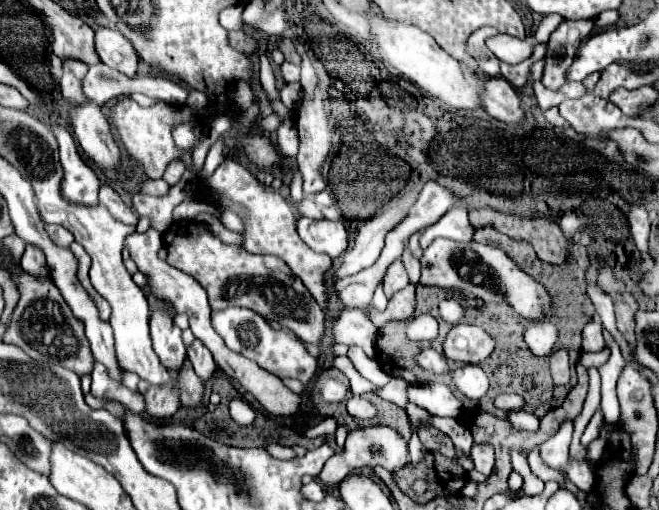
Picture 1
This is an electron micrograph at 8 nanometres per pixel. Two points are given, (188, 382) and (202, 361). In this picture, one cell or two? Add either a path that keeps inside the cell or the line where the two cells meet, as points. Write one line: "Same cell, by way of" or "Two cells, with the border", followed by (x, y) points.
Two cells, with the border (187, 359), (190, 360), (190, 362), (192, 363), (195, 373), (204, 382)

